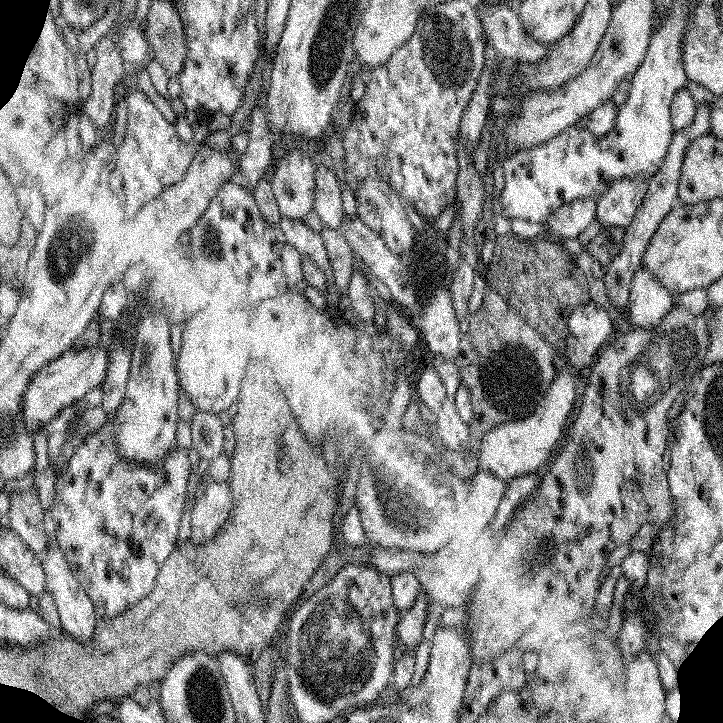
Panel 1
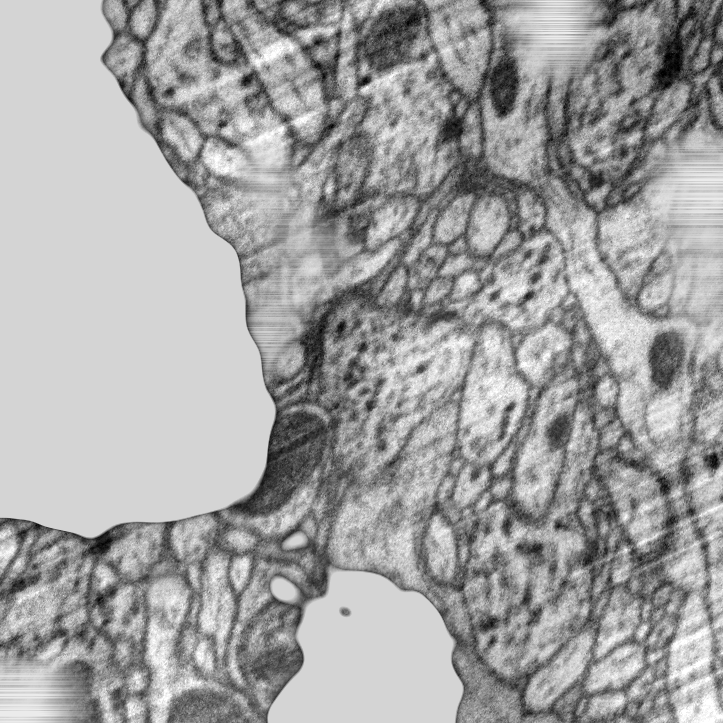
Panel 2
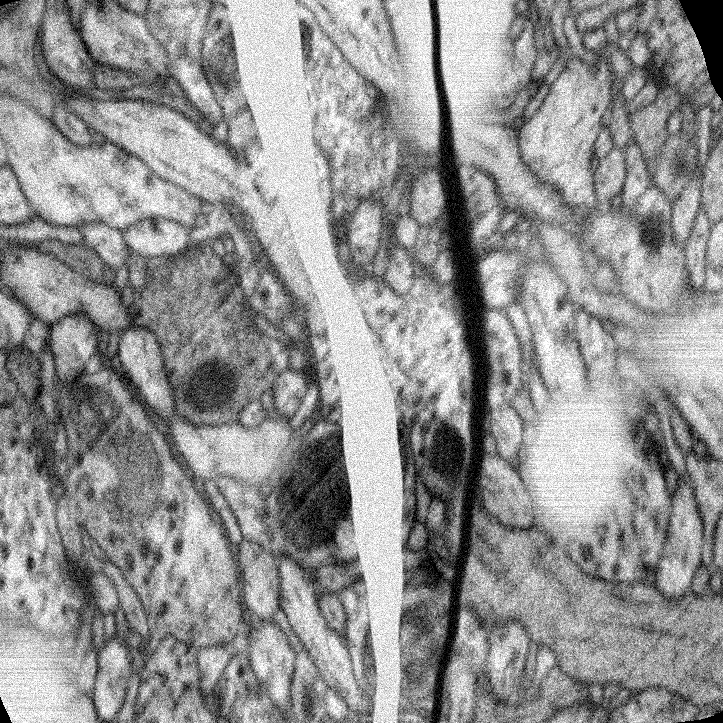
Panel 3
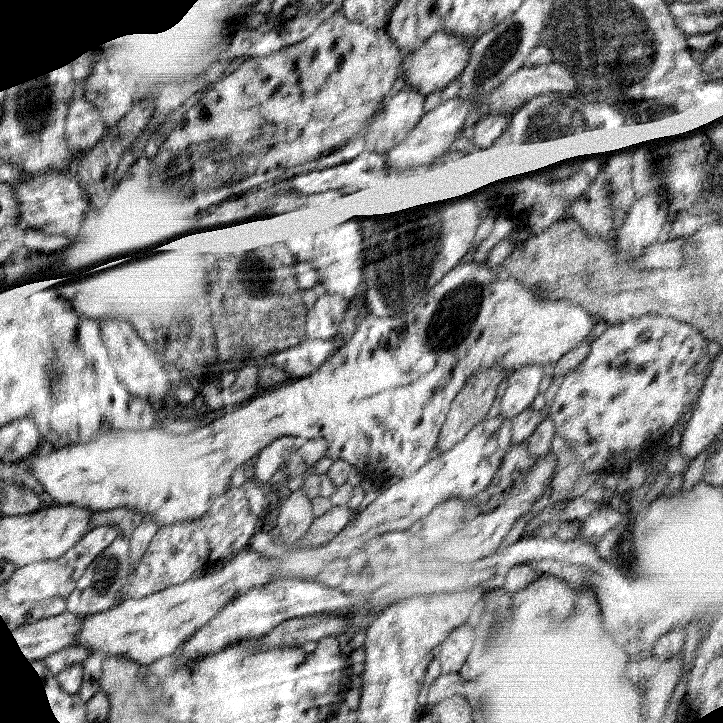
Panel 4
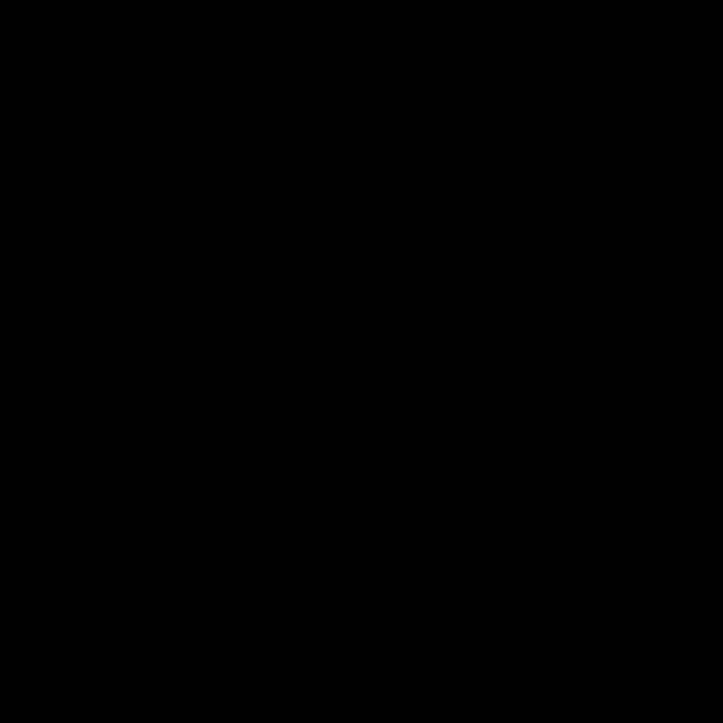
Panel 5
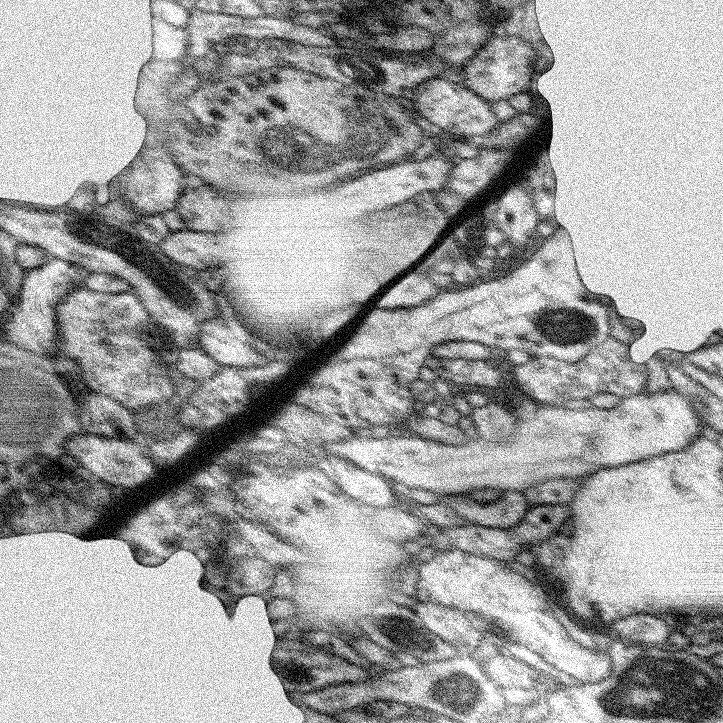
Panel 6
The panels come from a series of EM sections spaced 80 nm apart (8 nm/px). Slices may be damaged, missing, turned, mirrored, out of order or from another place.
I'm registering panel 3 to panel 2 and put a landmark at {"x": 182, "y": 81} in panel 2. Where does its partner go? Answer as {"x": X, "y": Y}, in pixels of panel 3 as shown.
{"x": 64, "y": 182}

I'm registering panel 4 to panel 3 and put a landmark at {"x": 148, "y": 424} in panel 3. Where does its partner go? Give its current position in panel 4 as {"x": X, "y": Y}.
{"x": 224, "y": 195}

